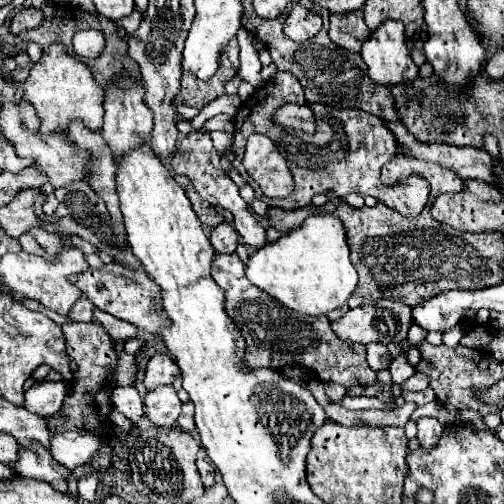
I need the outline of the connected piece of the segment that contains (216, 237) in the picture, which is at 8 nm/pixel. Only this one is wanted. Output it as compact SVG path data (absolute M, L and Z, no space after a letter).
M222 222L210 232L210 242L216 252L234 252L236 242L238 242L238 232L234 230L232 224Z

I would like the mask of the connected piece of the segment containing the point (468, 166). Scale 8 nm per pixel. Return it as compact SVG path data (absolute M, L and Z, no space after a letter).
M384 120L384 126L396 136L398 148L404 148L408 156L444 164L444 168L452 168L460 172L464 178L478 178L484 182L492 182L492 170L496 162L488 156L488 152L478 148L458 148L458 146L436 146L436 144L422 144L418 142L398 120Z

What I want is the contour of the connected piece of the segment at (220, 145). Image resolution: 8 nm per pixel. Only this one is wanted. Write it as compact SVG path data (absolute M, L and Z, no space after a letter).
M210 132L212 140L214 140L214 146L216 150L222 154L230 144L232 144L232 136L228 132Z

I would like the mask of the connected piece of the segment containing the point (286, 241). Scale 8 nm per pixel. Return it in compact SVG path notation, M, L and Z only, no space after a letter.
M324 212L308 216L302 228L294 228L276 242L254 250L246 262L246 278L280 304L310 316L344 306L358 284L358 272L350 262L344 224L340 224L338 216Z

